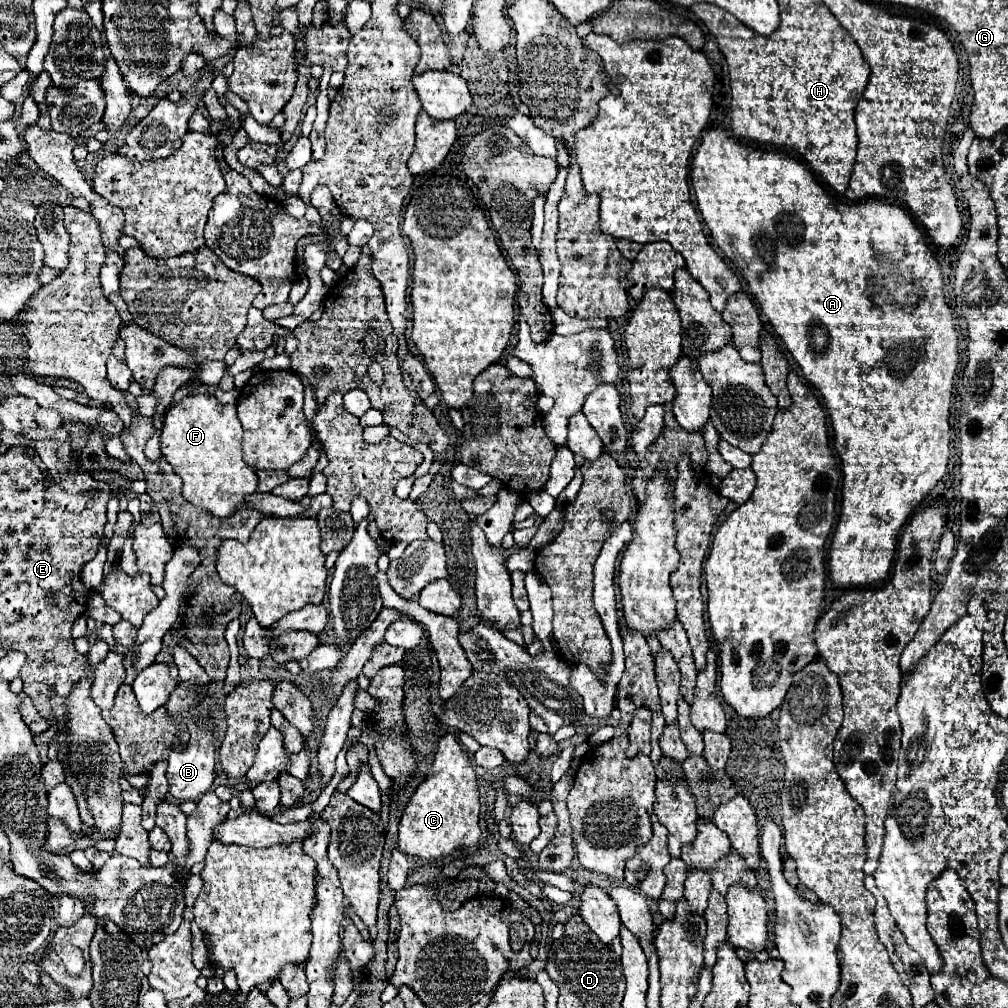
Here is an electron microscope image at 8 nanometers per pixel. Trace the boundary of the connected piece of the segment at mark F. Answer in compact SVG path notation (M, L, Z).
M190 394L182 398L178 404L174 404L164 416L160 450L166 462L182 478L182 496L190 504L200 506L218 518L228 518L230 514L234 514L244 504L244 496L256 492L258 488L256 472L248 468L248 464L242 458L242 426L236 416L236 406L224 406L214 396Z

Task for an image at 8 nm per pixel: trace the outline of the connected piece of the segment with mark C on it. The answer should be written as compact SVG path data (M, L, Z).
M446 734L440 738L436 758L422 780L422 784L412 794L402 820L398 834L398 848L404 854L418 856L426 862L438 860L442 856L452 854L460 846L476 846L480 840L480 796L476 774L470 764L468 754L460 746L454 734Z

